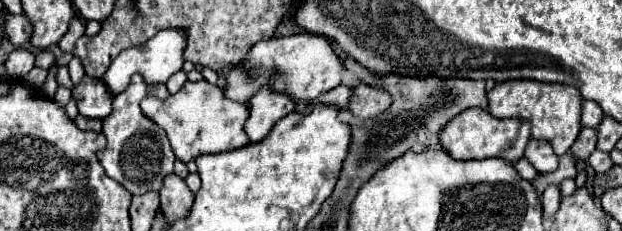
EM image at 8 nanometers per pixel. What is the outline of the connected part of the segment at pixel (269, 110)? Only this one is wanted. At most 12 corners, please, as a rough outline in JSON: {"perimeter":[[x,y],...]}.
{"perimeter":[[265,83],[249,99],[245,133],[257,143],[297,109],[285,91]]}

